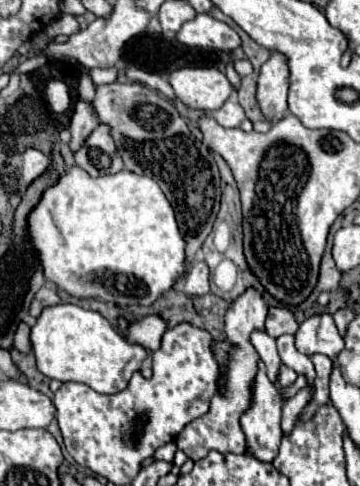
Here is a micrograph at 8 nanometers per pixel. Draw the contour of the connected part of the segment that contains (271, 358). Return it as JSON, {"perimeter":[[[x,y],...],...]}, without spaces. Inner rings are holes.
{"perimeter":[[[255,330],[251,334],[251,344],[257,350],[257,354],[261,356],[263,364],[267,366],[269,380],[275,384],[277,382],[277,370],[281,366],[281,358],[277,354],[277,342],[275,342],[275,338],[271,338],[265,330]]]}

